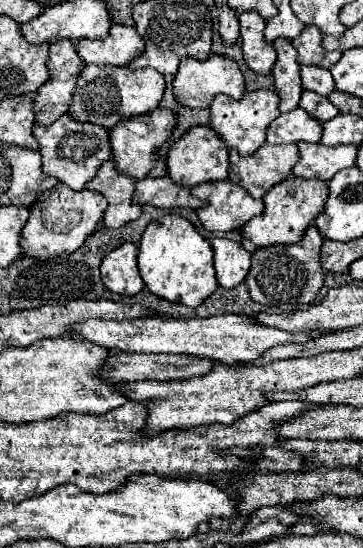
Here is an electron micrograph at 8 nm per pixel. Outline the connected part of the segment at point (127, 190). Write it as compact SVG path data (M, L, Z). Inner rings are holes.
M111 160L103 162L97 174L87 182L89 190L103 194L109 202L103 218L107 228L119 228L127 222L133 222L141 214L141 206L133 204L131 200L135 192L135 184L137 184L135 180L127 180L127 176L119 176Z

